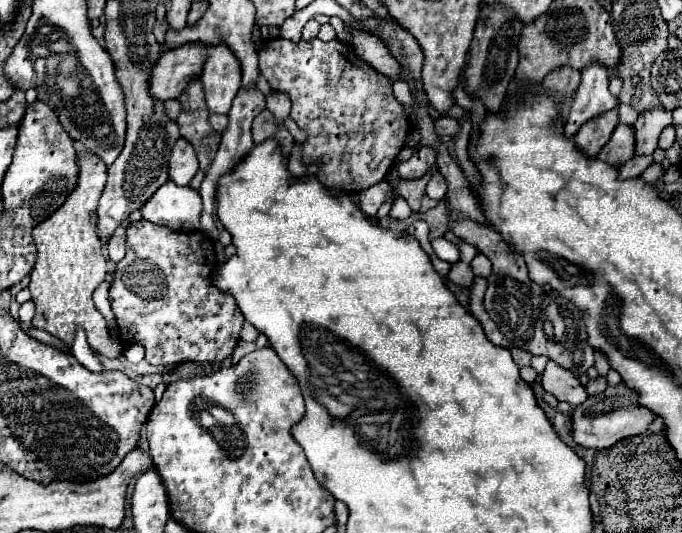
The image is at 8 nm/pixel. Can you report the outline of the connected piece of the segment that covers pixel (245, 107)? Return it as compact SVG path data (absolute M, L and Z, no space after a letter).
M251 85L251 87L241 87L239 93L235 95L233 99L233 107L231 111L227 113L227 119L229 119L229 125L227 129L223 131L223 137L221 137L221 145L217 149L217 157L213 161L213 165L209 167L203 183L201 183L201 197L203 197L203 215L201 215L201 231L207 233L209 237L217 237L217 227L215 227L215 185L219 181L221 175L229 173L245 155L247 151L253 147L253 139L251 139L251 123L253 119L265 109L265 95L257 89L257 85Z

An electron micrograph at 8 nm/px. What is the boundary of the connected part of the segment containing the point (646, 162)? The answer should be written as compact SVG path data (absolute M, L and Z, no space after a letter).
M633 157L631 161L627 161L625 165L621 165L621 177L623 179L631 179L631 177L639 177L649 165L653 163L653 157Z

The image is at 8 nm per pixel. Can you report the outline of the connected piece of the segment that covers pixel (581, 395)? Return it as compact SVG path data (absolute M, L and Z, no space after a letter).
M553 361L547 363L541 375L541 385L547 393L555 395L557 401L567 401L571 403L571 407L581 405L587 399L587 391L579 383L579 379L573 373L567 373L567 369L555 365Z

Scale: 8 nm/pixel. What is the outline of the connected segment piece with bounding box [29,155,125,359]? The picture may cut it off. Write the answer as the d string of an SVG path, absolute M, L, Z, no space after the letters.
M79 155L79 185L71 199L63 203L47 221L33 229L33 241L37 245L37 263L31 273L31 299L35 303L33 327L43 329L63 341L71 349L75 339L75 329L83 327L87 333L89 347L109 359L119 357L125 347L111 341L103 315L93 303L93 291L107 275L107 263L103 255L103 243L95 233L95 209L101 191L107 181L107 167L95 155Z

